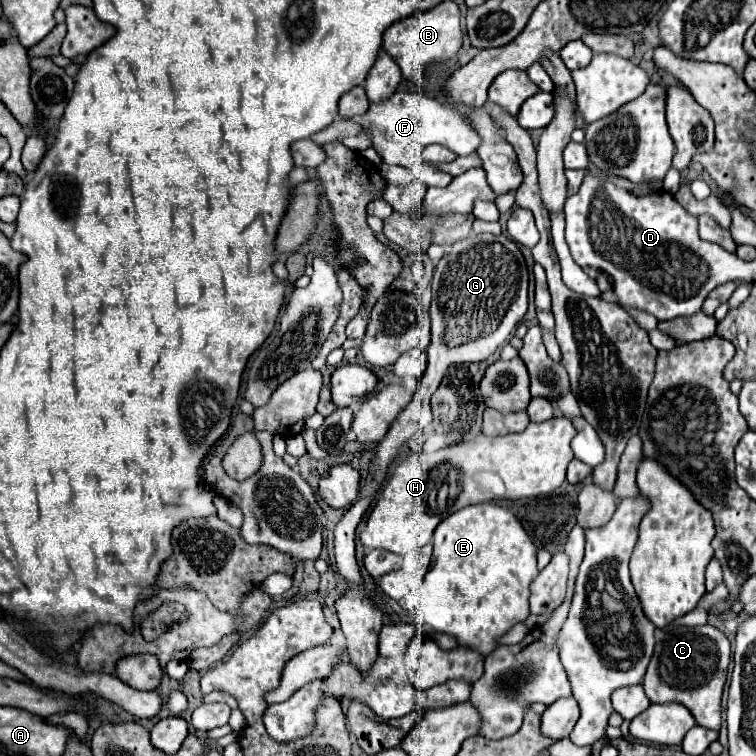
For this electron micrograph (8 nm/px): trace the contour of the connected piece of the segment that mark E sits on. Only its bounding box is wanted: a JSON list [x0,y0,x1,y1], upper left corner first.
[404,504,536,656]

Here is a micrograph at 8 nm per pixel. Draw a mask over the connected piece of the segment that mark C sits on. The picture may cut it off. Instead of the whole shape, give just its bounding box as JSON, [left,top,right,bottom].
[644,626,732,730]

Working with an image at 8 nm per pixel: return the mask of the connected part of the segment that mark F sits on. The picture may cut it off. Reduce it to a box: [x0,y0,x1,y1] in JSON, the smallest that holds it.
[360,92,480,166]

